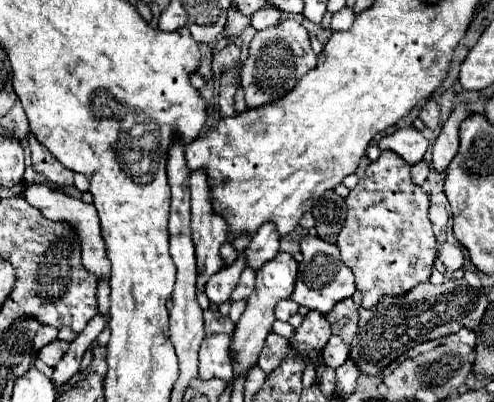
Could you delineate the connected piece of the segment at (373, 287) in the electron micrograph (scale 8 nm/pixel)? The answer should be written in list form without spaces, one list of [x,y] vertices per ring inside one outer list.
[[[382,151],[378,161],[366,167],[364,179],[346,197],[346,221],[338,235],[338,249],[342,253],[342,263],[352,269],[356,279],[356,289],[362,293],[362,307],[372,309],[386,295],[404,297],[416,285],[426,283],[432,275],[432,265],[436,259],[436,239],[432,233],[432,223],[428,221],[428,195],[410,179],[410,165],[402,161],[396,153]]]

